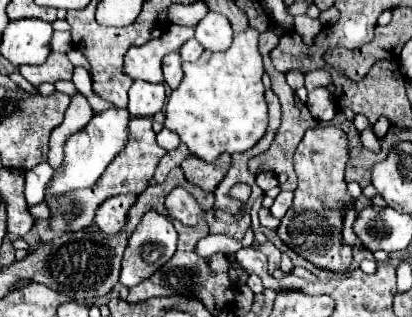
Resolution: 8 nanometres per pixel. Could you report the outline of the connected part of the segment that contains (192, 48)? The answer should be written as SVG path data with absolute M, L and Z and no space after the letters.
M190 38L190 40L188 40L186 44L182 44L182 48L178 50L180 58L186 60L186 62L194 62L194 60L198 60L202 52L204 52L204 48L202 48L202 44L200 44L196 38Z

